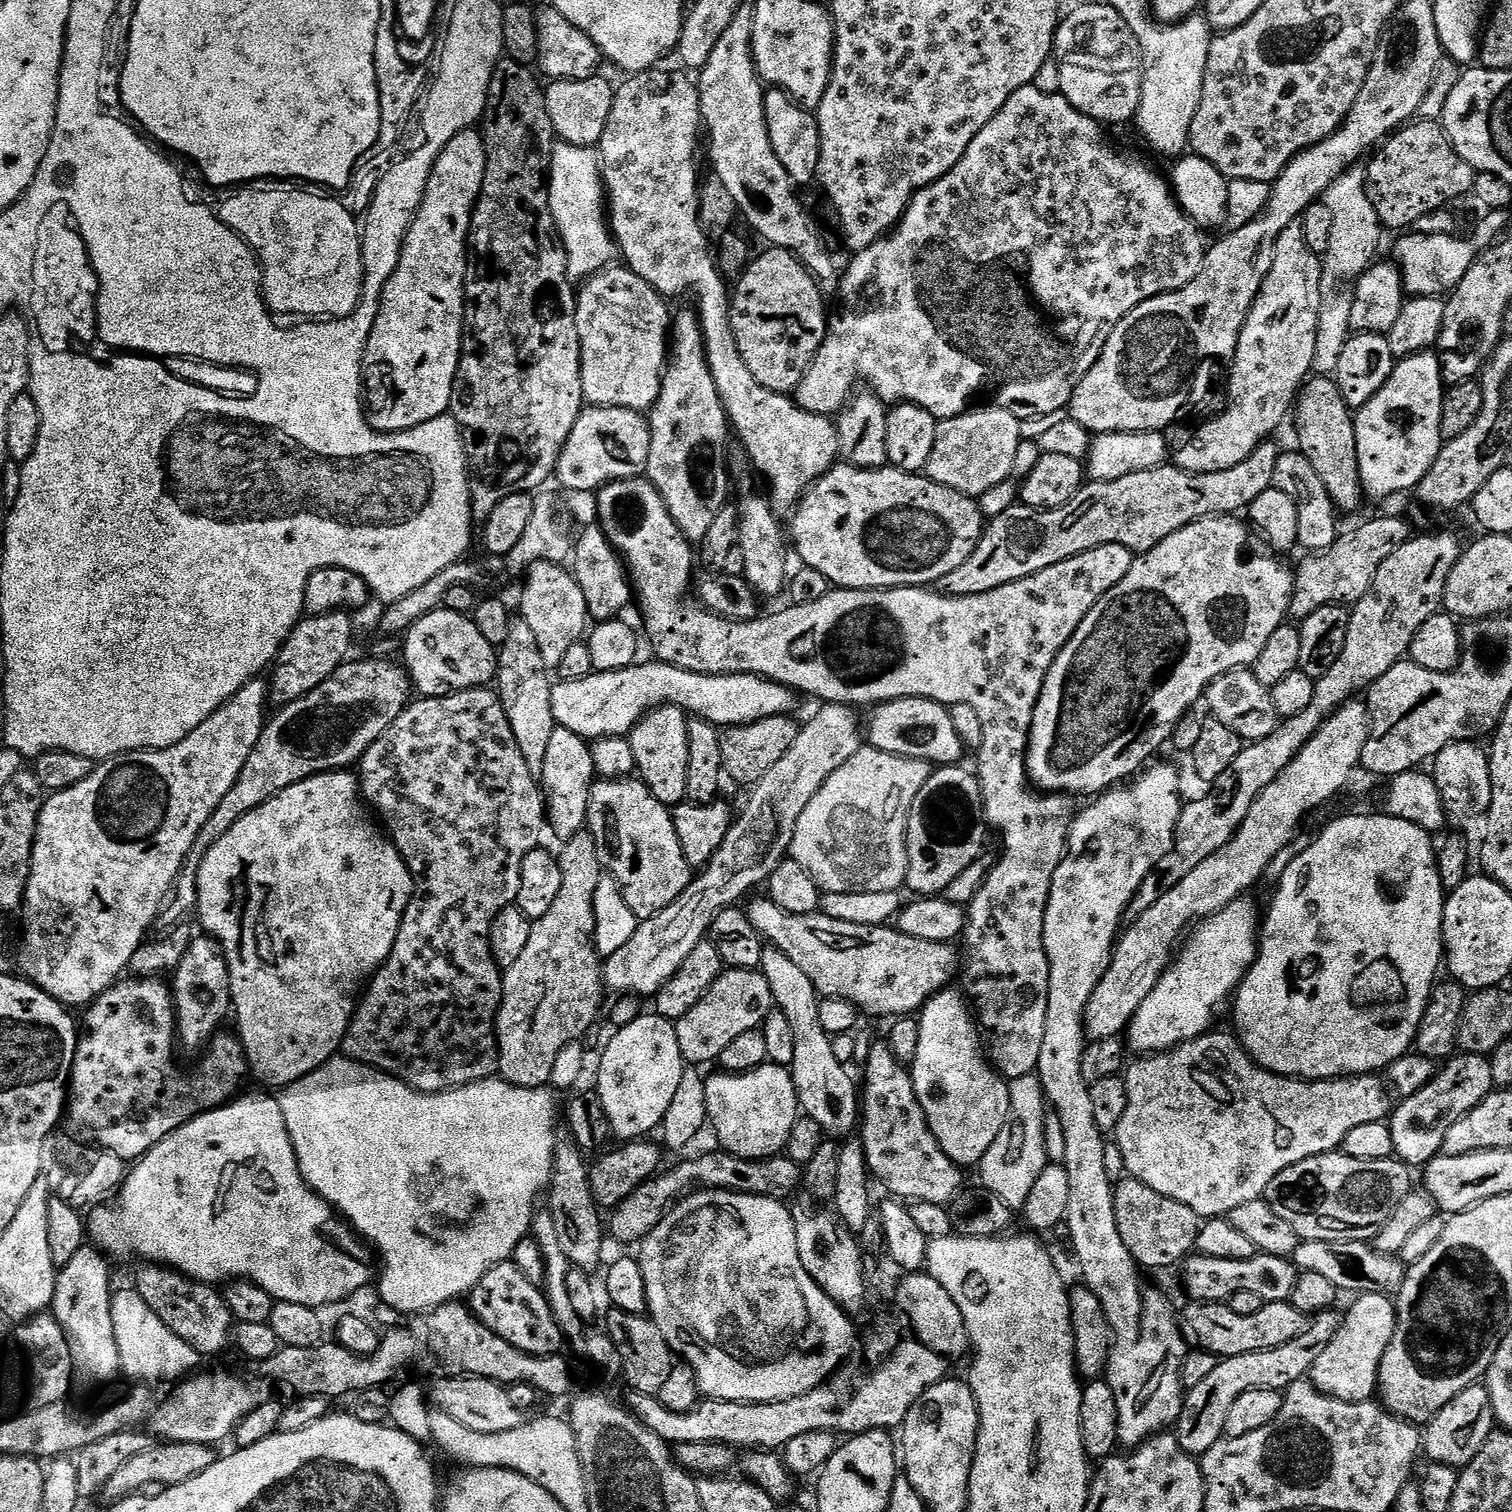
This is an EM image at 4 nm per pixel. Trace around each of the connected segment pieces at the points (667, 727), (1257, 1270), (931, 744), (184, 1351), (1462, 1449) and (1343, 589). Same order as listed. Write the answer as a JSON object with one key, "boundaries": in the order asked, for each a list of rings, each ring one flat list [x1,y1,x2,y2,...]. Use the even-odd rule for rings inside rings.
{"boundaries":[[[669,704,642,717,634,725,626,739,634,750,634,762,639,779,649,788,660,803,675,806,685,803,688,794,688,771,692,739,688,733,689,713]],[[1192,1254,1183,1261,1184,1288,1193,1301,1202,1304,1226,1302,1234,1294,1248,1292,1261,1302,1279,1304,1292,1299,1298,1269,1291,1259,1283,1256,1258,1254,1249,1260,1227,1260]],[[901,696,898,700,875,705,871,712,872,717,866,720,866,740,879,752,925,760,933,766,956,766,963,761,960,759,966,754,966,747,945,705,917,696]],[[135,1290,117,1291,112,1297,114,1338,118,1344,120,1371,132,1380,145,1380,156,1384,159,1380,176,1380,195,1373,202,1363,199,1352,195,1352,178,1334,174,1334,152,1310,142,1302],[180,1376,180,1377,179,1377]],[[1483,1383,1472,1384,1462,1394,1458,1394,1432,1420,1422,1432,1422,1452,1434,1464,1445,1464,1463,1470,1482,1450,1486,1438,1494,1431,1496,1415,1490,1402,1490,1394]],[[1377,515,1377,520,1368,520,1349,532,1341,531,1337,535,1334,546,1325,552,1313,552,1305,555,1300,565,1295,565,1296,585,1292,591,1291,615,1303,622,1308,615,1331,604,1351,606,1357,604,1370,590,1374,582,1374,574,1378,574,1378,566,1398,550,1407,540,1412,539,1414,529,1407,524,1407,519]]]}

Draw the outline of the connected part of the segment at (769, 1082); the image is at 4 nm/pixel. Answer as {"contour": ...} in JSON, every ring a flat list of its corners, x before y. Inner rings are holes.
{"contour":[[769,1062,749,1072,719,1075,705,1079,707,1123,716,1131,719,1147,743,1160,781,1155,787,1149,790,1130,802,1115,791,1071]]}

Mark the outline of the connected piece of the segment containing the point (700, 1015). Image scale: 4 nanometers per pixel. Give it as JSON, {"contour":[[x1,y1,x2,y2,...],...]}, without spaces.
{"contour":[[728,968,710,988,706,998,702,998,690,1014,675,1021,678,1050,682,1050,685,1065,703,1066,711,1060,712,1063,719,1061,722,1050,726,1050,734,1038,760,1028,773,1011,770,982,766,982,763,972,751,968]]}

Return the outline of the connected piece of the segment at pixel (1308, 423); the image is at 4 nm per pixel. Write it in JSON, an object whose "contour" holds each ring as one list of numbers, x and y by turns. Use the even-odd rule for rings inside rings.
{"contour":[[1314,376,1306,380,1297,395,1294,420,1295,416,1299,451,1310,459,1310,464,1318,471,1318,478,1325,483,1337,511,1342,514,1358,511,1366,500,1366,493,1361,486,1358,466,1355,419,1335,379]]}

